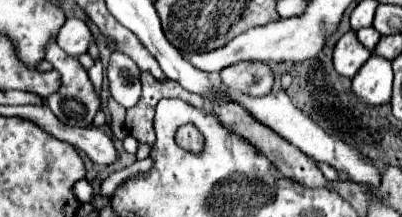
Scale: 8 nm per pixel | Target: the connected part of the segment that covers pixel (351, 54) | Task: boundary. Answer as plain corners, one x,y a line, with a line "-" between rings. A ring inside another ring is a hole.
348,31
342,35
334,47
334,69
344,77
354,77
356,71
368,61
372,55
370,49
362,47
362,43
356,39
354,31

